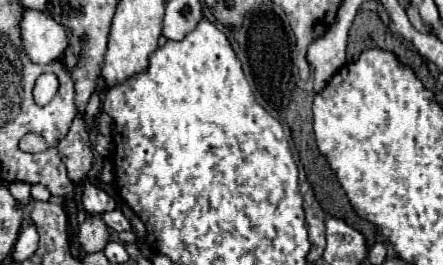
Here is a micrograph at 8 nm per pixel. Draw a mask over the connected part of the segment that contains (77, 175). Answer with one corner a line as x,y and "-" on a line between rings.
77,116
69,128
69,134
59,142
59,154
67,166
68,177
77,184
85,179
93,166
93,148
87,132
87,122

